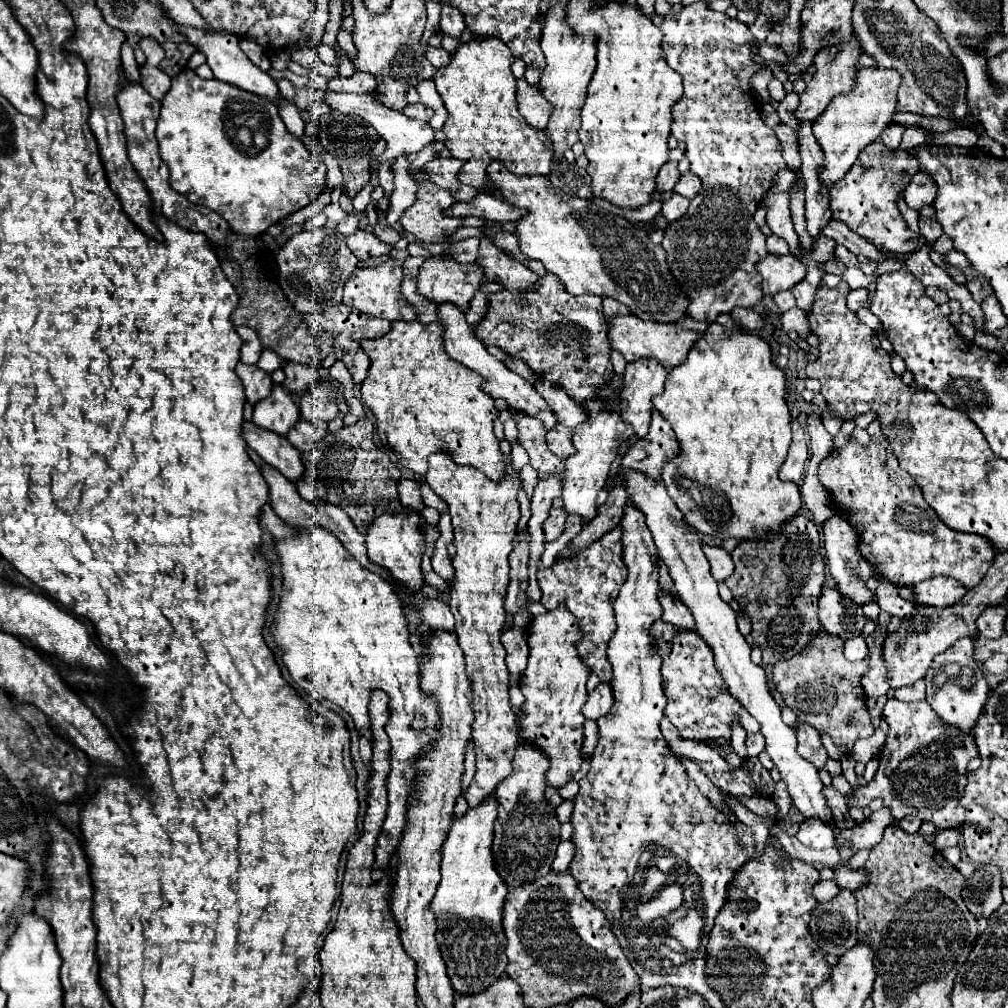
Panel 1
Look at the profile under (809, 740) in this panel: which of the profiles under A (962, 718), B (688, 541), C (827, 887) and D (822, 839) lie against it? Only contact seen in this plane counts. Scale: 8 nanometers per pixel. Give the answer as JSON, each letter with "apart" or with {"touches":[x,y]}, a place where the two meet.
{"A":"apart","B":{"touches":[800,755]},"C":"apart","D":"apart"}

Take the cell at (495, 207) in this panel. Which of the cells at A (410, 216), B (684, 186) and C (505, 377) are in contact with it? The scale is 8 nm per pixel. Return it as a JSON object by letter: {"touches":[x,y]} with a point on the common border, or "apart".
{"A":{"touches":[448,215]},"B":"apart","C":"apart"}

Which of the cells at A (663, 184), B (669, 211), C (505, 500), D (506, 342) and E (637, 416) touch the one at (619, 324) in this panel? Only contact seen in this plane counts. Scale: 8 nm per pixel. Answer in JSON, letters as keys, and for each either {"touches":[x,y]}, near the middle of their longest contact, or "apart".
{"A":"apart","B":"apart","C":"apart","D":{"touches":[608,337]},"E":{"touches":[650,358]}}

